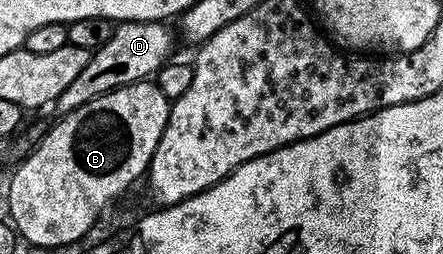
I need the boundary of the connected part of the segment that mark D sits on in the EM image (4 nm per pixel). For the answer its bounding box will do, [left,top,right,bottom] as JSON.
[54,21,173,115]

